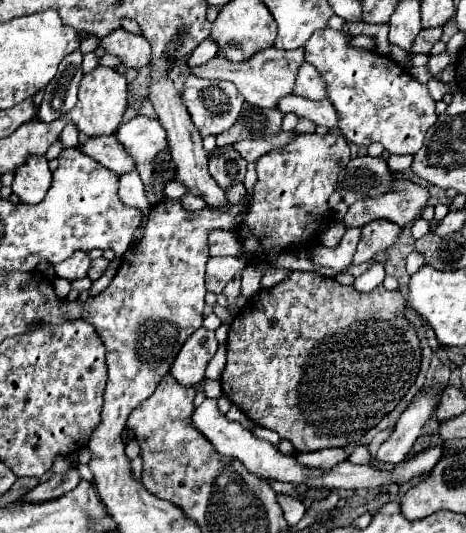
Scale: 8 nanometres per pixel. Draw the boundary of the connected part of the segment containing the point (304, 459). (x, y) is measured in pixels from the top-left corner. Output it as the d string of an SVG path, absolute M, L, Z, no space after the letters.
M322 449L314 453L298 453L296 461L308 469L328 469L334 467L336 463L344 461L348 453L344 449Z

